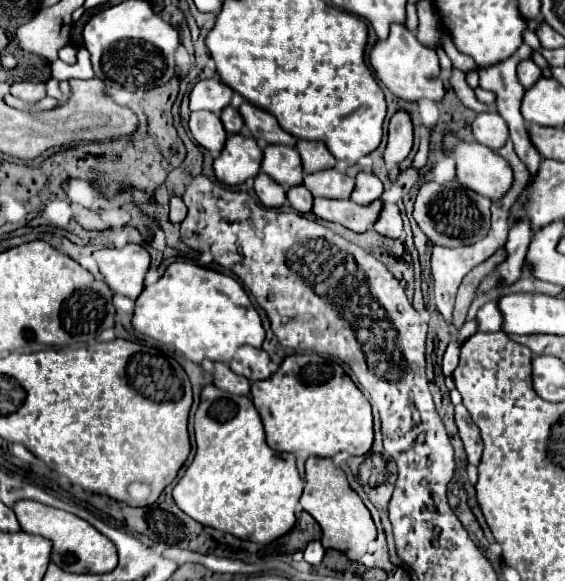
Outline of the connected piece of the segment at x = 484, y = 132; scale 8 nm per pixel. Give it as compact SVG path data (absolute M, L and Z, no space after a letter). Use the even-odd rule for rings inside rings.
M479 113L473 123L473 135L479 143L497 151L507 143L509 129L499 113Z

